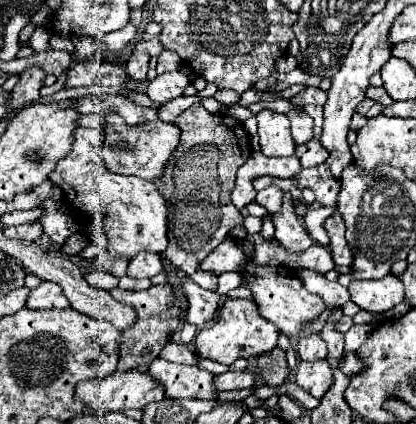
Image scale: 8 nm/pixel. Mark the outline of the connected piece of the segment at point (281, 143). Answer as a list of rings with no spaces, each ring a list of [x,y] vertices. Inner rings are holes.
[[[260,110],[256,114],[258,120],[258,138],[262,146],[262,154],[266,156],[292,156],[294,140],[290,136],[290,120],[284,114],[274,110]]]

